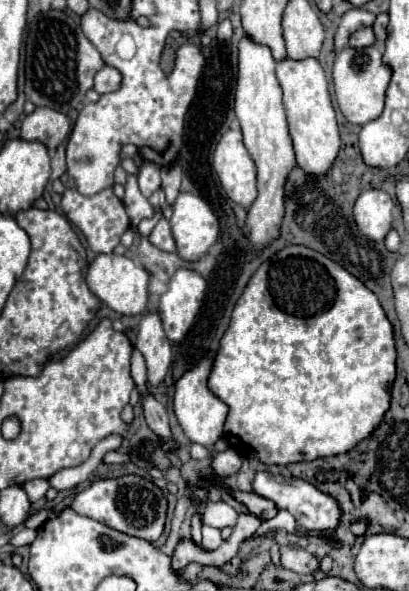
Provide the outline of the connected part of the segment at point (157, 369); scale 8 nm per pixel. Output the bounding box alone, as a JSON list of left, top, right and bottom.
[136,315,172,387]

